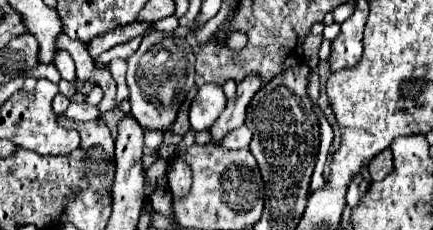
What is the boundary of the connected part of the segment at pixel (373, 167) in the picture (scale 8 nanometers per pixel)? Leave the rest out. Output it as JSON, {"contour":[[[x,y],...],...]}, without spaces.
{"contour":[[[387,148],[387,152],[381,152],[379,156],[375,156],[375,160],[371,160],[369,164],[369,174],[375,182],[383,180],[387,174],[393,172],[393,154],[391,150]]]}

